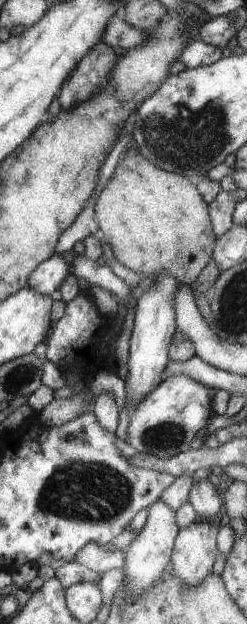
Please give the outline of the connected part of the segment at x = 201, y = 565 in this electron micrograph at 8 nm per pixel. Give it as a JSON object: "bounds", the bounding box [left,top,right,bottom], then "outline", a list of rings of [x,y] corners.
{"bounds":[170,520,218,586],"outline":[[[193,520],[178,530],[172,549],[170,566],[174,576],[184,581],[184,586],[194,586],[211,572],[218,554],[216,546],[216,521]]]}

